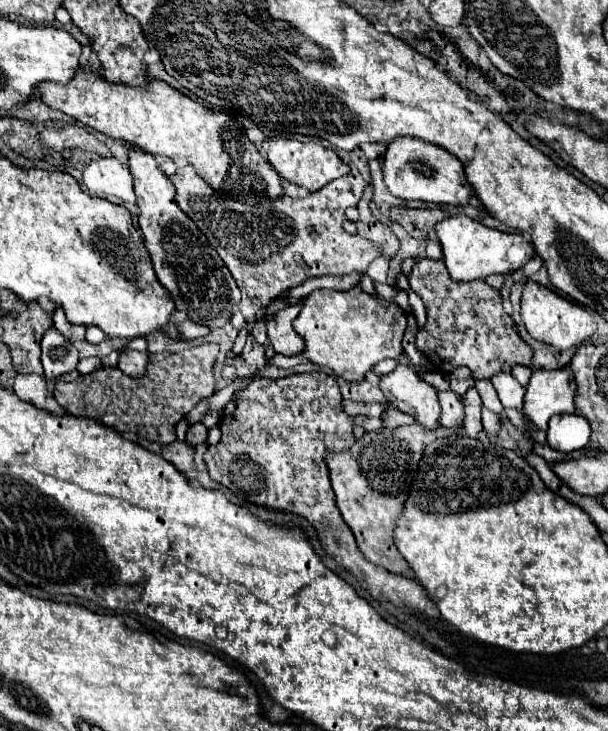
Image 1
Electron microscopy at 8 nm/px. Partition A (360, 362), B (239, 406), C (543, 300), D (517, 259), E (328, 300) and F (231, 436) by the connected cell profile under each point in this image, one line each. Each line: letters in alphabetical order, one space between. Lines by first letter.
A E
B F
C
D

